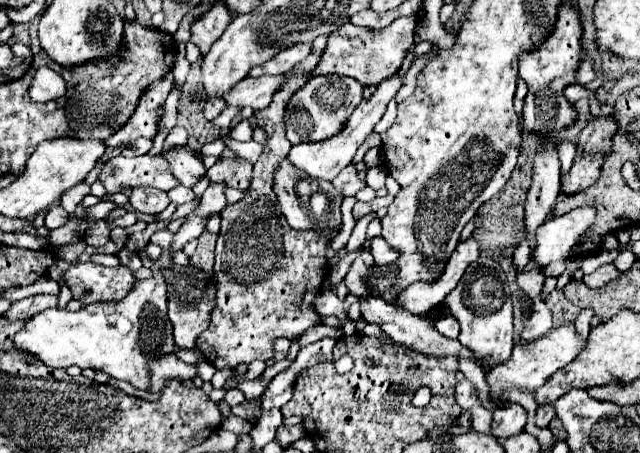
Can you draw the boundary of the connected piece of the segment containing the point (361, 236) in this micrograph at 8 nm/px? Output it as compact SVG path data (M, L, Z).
M370 213L366 217L362 217L355 225L352 234L347 243L347 250L351 252L359 248L367 239L366 231L369 223L376 218L375 213Z

